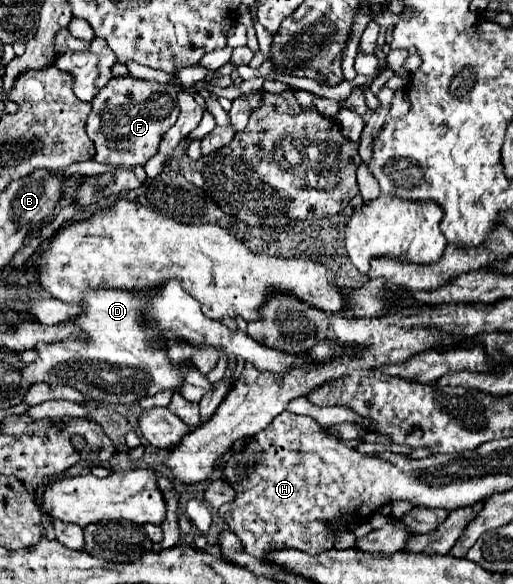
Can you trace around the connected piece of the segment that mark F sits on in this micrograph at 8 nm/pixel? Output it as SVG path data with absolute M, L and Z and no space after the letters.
M199 65L181 69L173 75L169 85L159 81L145 81L133 75L113 77L91 101L93 111L87 119L87 135L95 143L97 155L95 161L111 163L121 167L145 165L157 151L163 133L177 121L179 105L177 105L177 81L185 81L185 87L199 83L205 77L205 69Z

